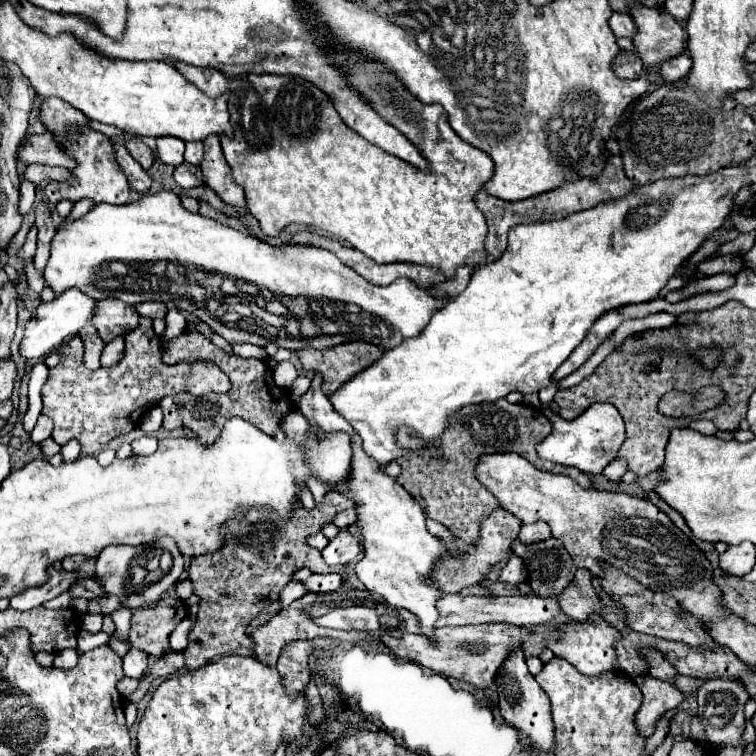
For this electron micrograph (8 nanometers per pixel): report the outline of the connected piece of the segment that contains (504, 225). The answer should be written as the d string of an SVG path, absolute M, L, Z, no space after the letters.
M612 155L606 161L606 167L602 171L600 177L594 179L578 179L574 183L564 183L562 187L548 191L544 195L536 195L532 199L524 199L518 203L508 203L502 199L496 199L492 195L488 195L486 191L480 191L480 195L476 195L476 205L478 209L484 213L484 217L488 219L488 241L486 241L486 251L492 257L500 257L506 249L506 239L508 239L508 231L514 225L522 225L522 223L540 223L540 221L554 221L554 219L564 219L566 215L584 211L584 209L592 209L600 203L606 201L614 201L620 199L628 193L632 193L636 189L636 183L632 183L632 179L628 179L628 175L624 173L624 165L622 159Z

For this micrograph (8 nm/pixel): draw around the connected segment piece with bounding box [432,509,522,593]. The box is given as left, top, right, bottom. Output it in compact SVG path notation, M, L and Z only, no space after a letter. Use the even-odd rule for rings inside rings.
M500 509L494 511L494 513L492 513L490 517L486 517L484 523L482 523L480 541L474 543L474 547L468 549L468 551L462 555L462 559L456 559L456 557L448 559L448 563L444 563L444 567L432 575L436 587L442 589L444 593L460 593L464 587L482 581L482 579L486 577L486 573L490 571L490 567L492 567L494 563L498 563L498 561L504 559L506 551L510 549L510 543L518 537L520 525L522 525L522 521L520 521L518 517L514 517L512 513L500 511Z

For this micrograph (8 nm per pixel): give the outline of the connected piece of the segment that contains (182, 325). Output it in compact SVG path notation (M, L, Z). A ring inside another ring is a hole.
M170 309L168 315L166 315L166 329L160 337L162 345L168 345L170 339L180 337L184 333L184 329L186 329L186 317L178 309Z

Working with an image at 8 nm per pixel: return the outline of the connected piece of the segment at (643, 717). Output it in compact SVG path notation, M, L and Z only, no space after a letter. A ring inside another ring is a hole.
M640 675L634 683L644 693L644 701L640 711L636 713L636 725L644 737L650 737L656 729L656 723L664 711L676 711L686 695L678 685L672 685L662 679L654 679L650 675Z

